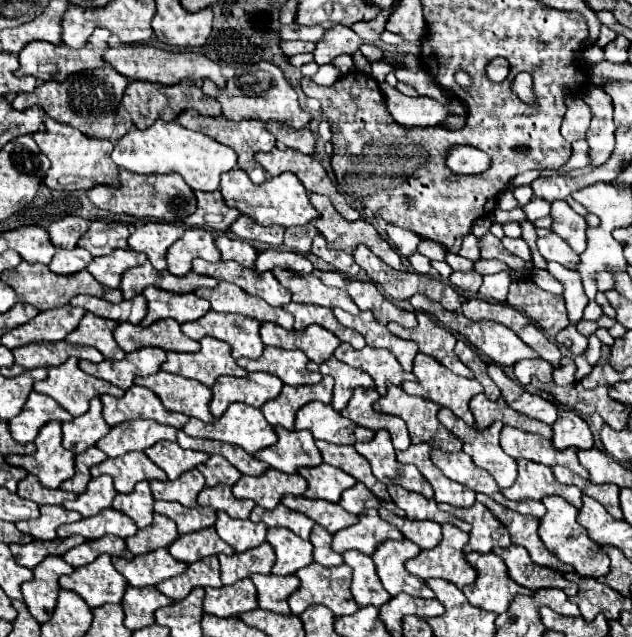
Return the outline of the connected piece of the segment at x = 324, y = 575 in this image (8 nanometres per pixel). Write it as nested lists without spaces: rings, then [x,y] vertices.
[[[313,562],[301,568],[297,576],[301,586],[289,598],[291,614],[299,616],[311,604],[325,604],[335,612],[335,616],[355,614],[359,610],[351,596],[351,568],[347,564],[325,568]]]

